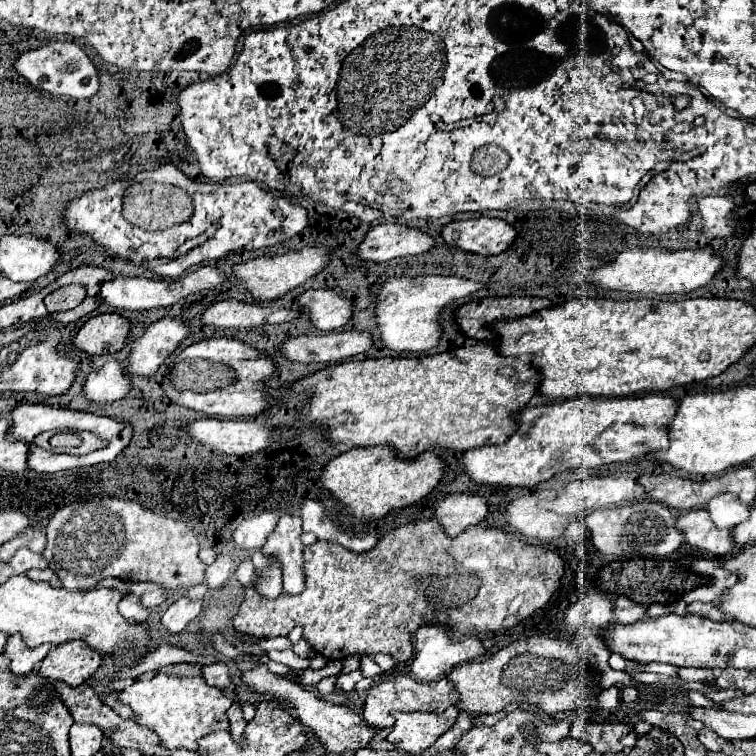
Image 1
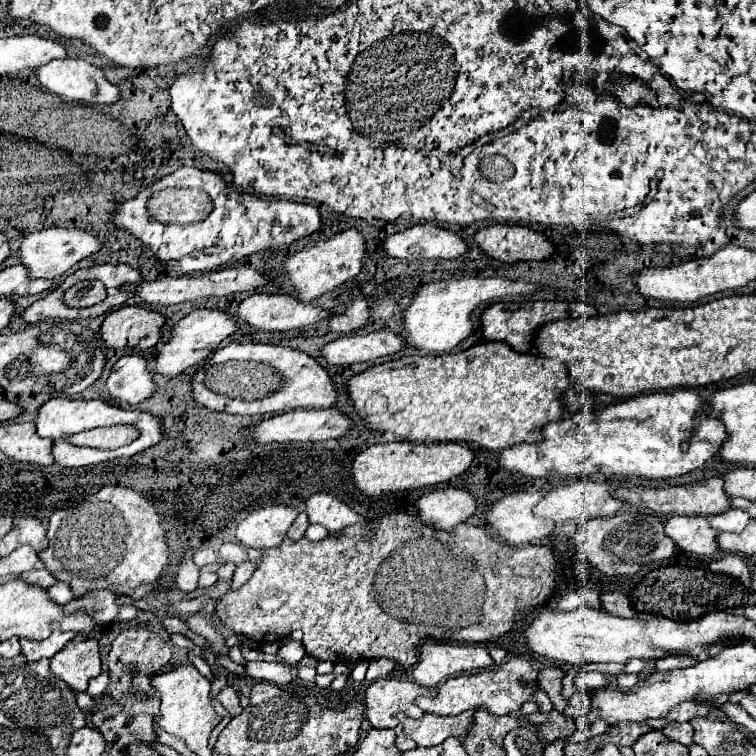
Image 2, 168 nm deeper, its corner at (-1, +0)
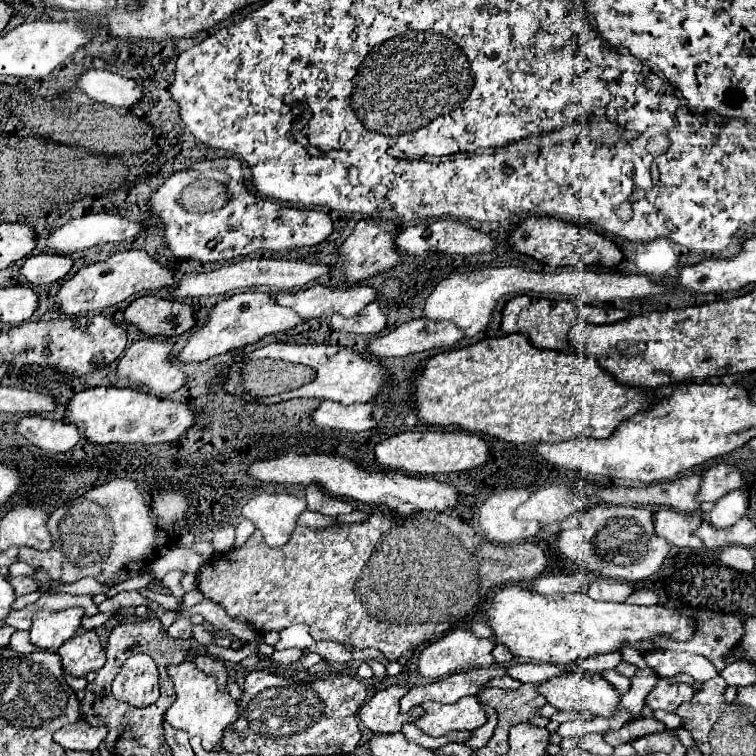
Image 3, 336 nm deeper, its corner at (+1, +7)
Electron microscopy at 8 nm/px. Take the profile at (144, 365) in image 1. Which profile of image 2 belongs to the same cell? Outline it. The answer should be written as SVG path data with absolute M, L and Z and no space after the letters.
M195 309L193 313L185 315L181 321L177 321L171 329L171 339L161 347L161 351L155 357L155 367L157 373L167 375L167 377L175 377L179 373L183 373L189 367L199 365L201 361L205 361L209 357L209 353L213 353L213 349L231 333L235 333L235 329L239 327L237 319L229 317L225 311L217 311L217 309Z

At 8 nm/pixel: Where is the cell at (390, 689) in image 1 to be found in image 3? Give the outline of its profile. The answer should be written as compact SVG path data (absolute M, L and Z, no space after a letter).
M389 686L377 692L361 710L361 722L375 734L395 734L403 728L403 724L412 723L424 714L422 707L413 708L408 713L401 713L399 701L409 690L409 686Z

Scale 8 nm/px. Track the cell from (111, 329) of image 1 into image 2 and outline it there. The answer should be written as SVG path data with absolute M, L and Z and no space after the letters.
M119 307L107 313L101 325L101 339L109 349L141 353L159 341L163 321L163 315L143 307Z

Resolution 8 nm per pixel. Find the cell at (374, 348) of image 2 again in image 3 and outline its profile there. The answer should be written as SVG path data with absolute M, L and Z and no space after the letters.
M419 318L401 324L391 334L369 340L369 352L375 358L389 356L409 356L423 350L447 350L465 334L453 322L437 322L429 318Z

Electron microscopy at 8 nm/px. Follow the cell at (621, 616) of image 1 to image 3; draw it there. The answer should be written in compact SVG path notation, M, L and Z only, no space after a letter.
M593 580L589 582L589 590L587 594L593 600L607 600L607 602L625 602L627 596L633 592L633 588L625 582L613 582L613 580Z

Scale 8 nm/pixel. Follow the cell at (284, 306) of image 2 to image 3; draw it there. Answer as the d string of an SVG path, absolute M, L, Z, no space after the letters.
M311 286L297 294L277 294L277 304L293 308L301 318L343 314L355 318L367 304L377 300L377 290L369 286Z

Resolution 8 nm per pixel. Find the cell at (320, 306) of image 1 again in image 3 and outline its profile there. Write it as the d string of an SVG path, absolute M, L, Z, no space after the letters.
M373 302L369 304L361 314L359 318L345 318L345 316L331 316L331 326L335 330L341 330L341 332L353 332L353 334L379 334L385 330L387 326L387 318L383 316L383 312L379 310L379 304Z

